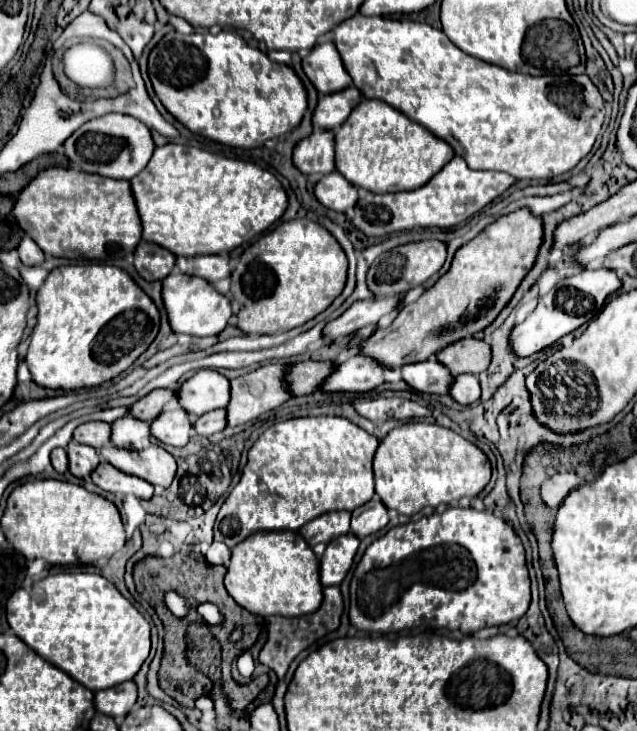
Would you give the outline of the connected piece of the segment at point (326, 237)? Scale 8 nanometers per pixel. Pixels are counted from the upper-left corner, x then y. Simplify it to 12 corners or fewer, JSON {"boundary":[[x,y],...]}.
{"boundary":[[313,220],[281,222],[231,272],[243,334],[321,314],[347,258]]}

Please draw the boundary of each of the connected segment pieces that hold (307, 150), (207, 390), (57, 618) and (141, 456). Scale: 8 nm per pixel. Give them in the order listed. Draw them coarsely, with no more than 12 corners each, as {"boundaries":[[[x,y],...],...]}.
{"boundaries":[[[313,130],[293,148],[305,174],[335,170],[333,132]],[[199,370],[179,388],[195,416],[229,404],[229,380]],[[109,580],[15,590],[11,630],[91,692],[131,680],[147,620]],[[163,446],[125,450],[101,456],[121,472],[161,488],[173,482],[175,458]]]}

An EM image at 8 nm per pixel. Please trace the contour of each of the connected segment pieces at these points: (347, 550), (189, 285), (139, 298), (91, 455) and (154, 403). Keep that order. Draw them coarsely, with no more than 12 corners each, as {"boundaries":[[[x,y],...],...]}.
{"boundaries":[[[337,536],[319,560],[323,586],[347,576],[359,538]],[[174,269],[163,304],[175,334],[217,336],[231,300]],[[107,261],[53,268],[25,354],[43,388],[125,372],[159,312]],[[67,446],[69,472],[87,478],[99,466],[89,446]],[[157,388],[131,406],[131,414],[153,422],[177,392]]]}

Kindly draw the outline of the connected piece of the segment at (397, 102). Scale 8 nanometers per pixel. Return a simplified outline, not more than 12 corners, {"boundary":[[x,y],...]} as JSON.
{"boundary":[[355,14],[361,96],[471,170],[553,180],[605,120],[589,76],[509,72],[429,24]]}

